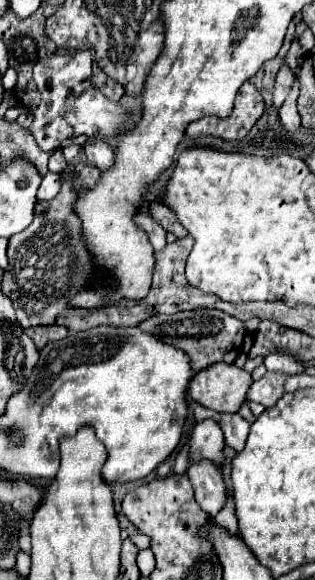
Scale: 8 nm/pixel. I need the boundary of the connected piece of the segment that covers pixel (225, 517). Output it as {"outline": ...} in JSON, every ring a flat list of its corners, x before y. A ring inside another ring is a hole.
{"outline":[[229,501,229,505,213,519,213,523,217,525,217,527,221,527,221,529,225,529,229,535,235,535,237,533,237,519,235,519,235,505,233,505,233,501]]}

